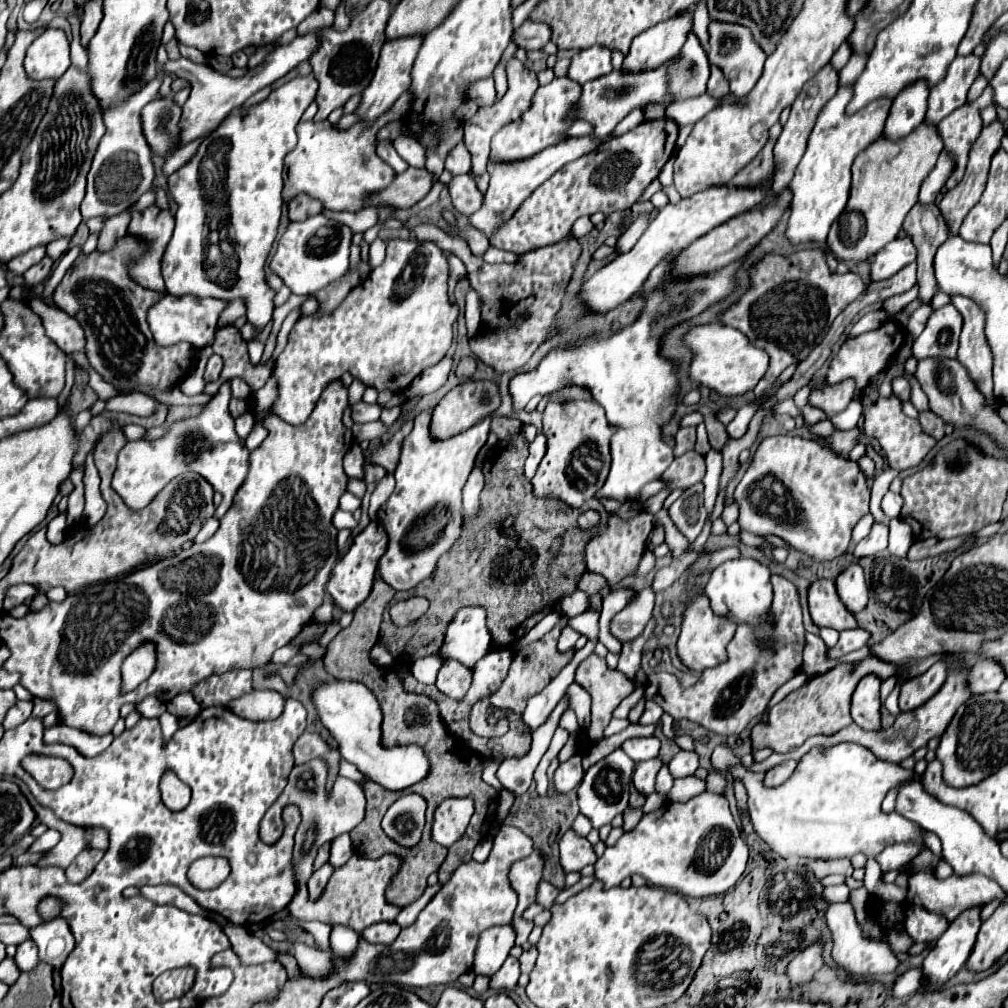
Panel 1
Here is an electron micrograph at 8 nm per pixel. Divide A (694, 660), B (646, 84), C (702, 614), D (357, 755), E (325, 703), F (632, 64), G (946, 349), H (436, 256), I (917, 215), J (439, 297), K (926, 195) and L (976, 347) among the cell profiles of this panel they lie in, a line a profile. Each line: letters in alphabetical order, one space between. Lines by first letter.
A C
B
D E
F
G
H J
I
K
L

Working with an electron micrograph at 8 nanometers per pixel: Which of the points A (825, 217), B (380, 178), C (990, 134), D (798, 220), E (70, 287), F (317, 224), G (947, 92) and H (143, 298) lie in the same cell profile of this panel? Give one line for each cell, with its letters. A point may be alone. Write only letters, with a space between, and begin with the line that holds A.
A D
B
C
E H
F
G

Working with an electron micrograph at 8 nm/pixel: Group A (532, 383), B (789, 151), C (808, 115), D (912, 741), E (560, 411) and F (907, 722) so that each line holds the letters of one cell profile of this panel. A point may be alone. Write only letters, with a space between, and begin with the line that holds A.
A
B C
D F
E

